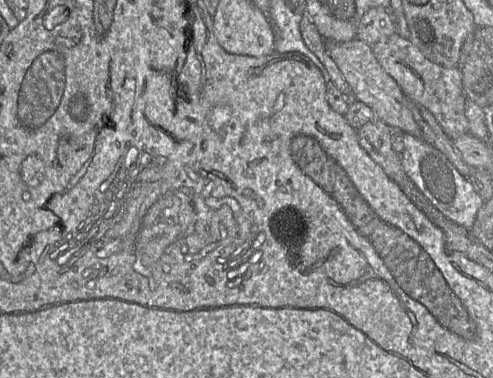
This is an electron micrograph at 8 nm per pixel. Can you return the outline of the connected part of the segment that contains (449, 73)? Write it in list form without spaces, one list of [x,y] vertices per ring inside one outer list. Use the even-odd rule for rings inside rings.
[[[398,33],[370,46],[377,61],[397,82],[406,97],[426,108],[452,140],[469,134],[469,124],[465,115],[467,96],[458,67],[445,68],[428,60],[409,39],[401,37]]]

